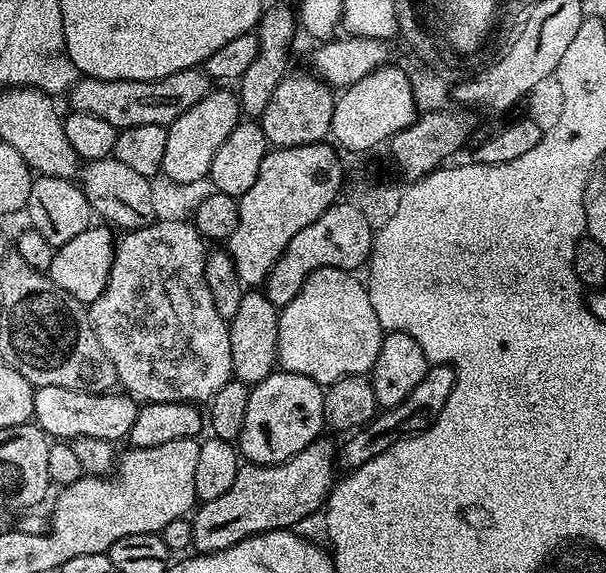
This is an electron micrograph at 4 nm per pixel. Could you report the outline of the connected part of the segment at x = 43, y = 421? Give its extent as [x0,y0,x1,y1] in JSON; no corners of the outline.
[33,386,138,442]

